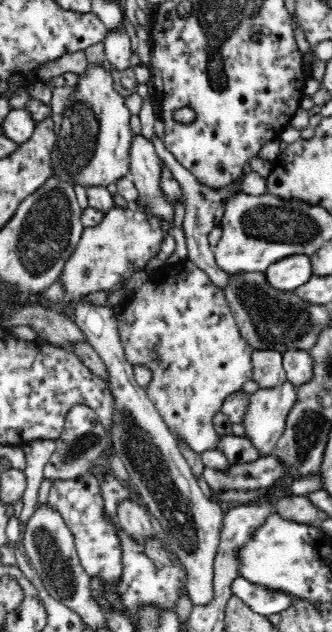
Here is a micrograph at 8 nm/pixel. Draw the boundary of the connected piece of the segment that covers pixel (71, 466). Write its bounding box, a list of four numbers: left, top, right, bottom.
[43,404,111,480]

